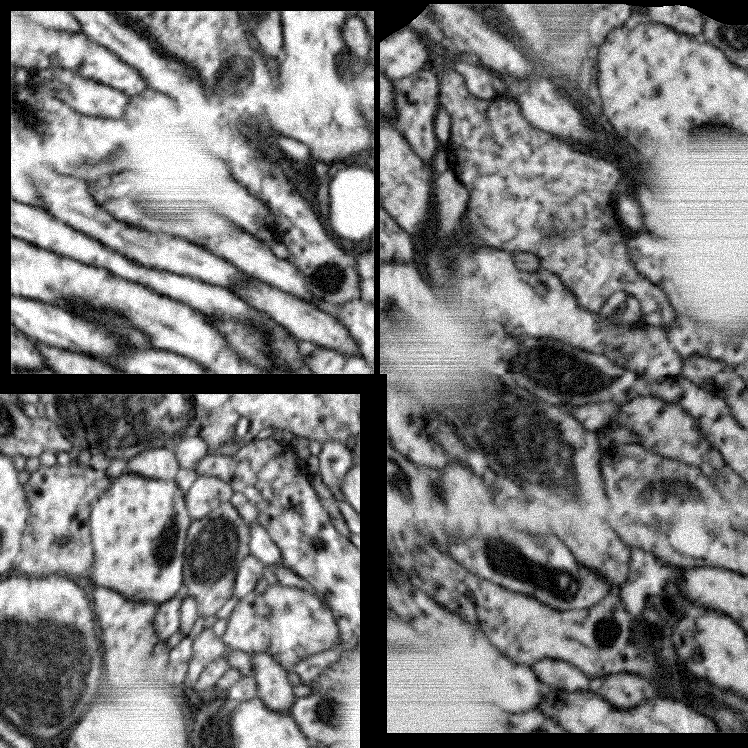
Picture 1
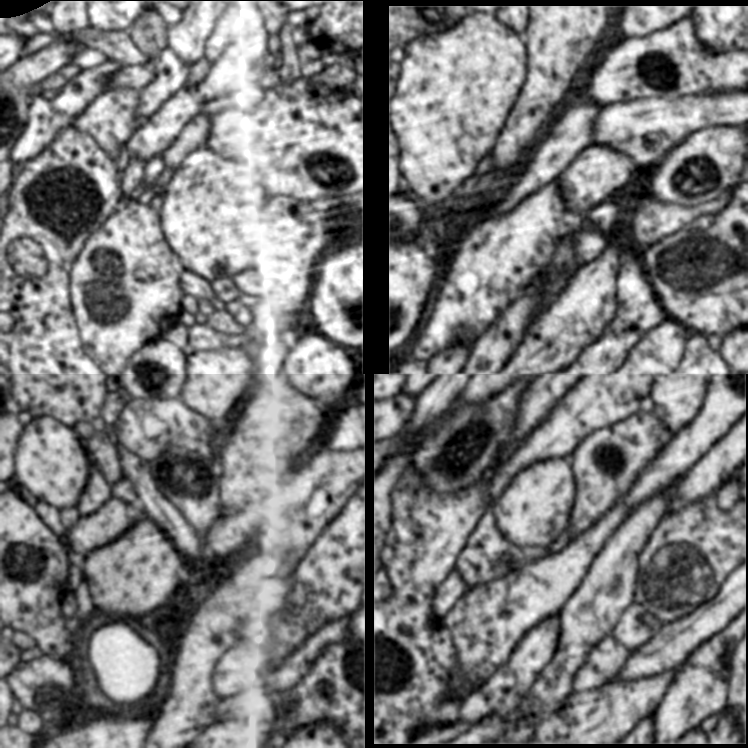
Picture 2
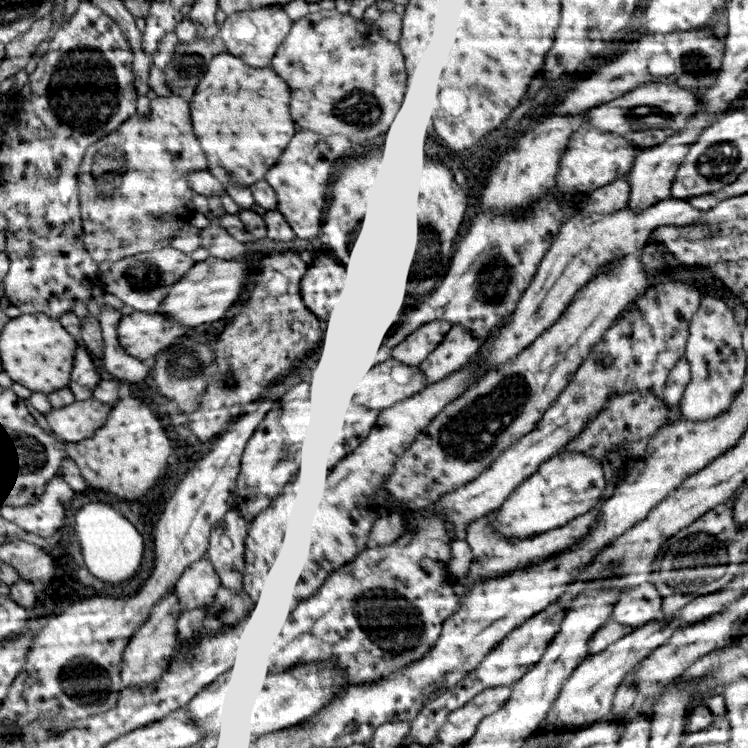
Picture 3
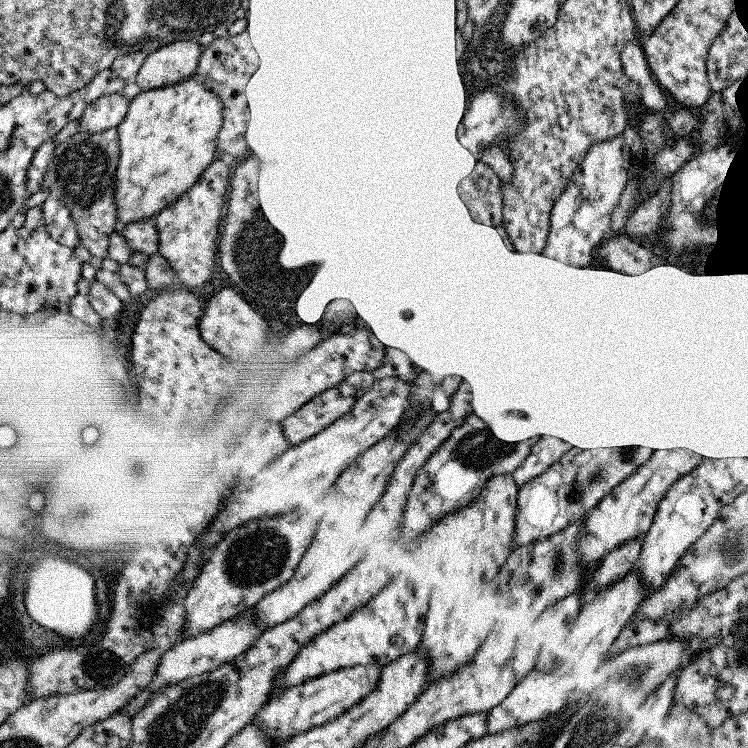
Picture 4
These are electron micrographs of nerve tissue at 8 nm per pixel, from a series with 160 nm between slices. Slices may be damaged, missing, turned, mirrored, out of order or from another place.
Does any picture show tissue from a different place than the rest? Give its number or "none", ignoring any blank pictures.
none

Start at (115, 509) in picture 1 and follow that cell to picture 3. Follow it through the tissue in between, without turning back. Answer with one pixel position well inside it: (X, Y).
(240, 117)

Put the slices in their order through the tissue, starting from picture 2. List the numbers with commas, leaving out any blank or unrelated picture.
2, 3, 4, 1

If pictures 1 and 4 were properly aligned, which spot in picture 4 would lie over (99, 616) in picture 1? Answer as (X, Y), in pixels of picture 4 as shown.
(209, 190)

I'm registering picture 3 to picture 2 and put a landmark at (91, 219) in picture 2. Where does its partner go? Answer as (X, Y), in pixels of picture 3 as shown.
(114, 111)

